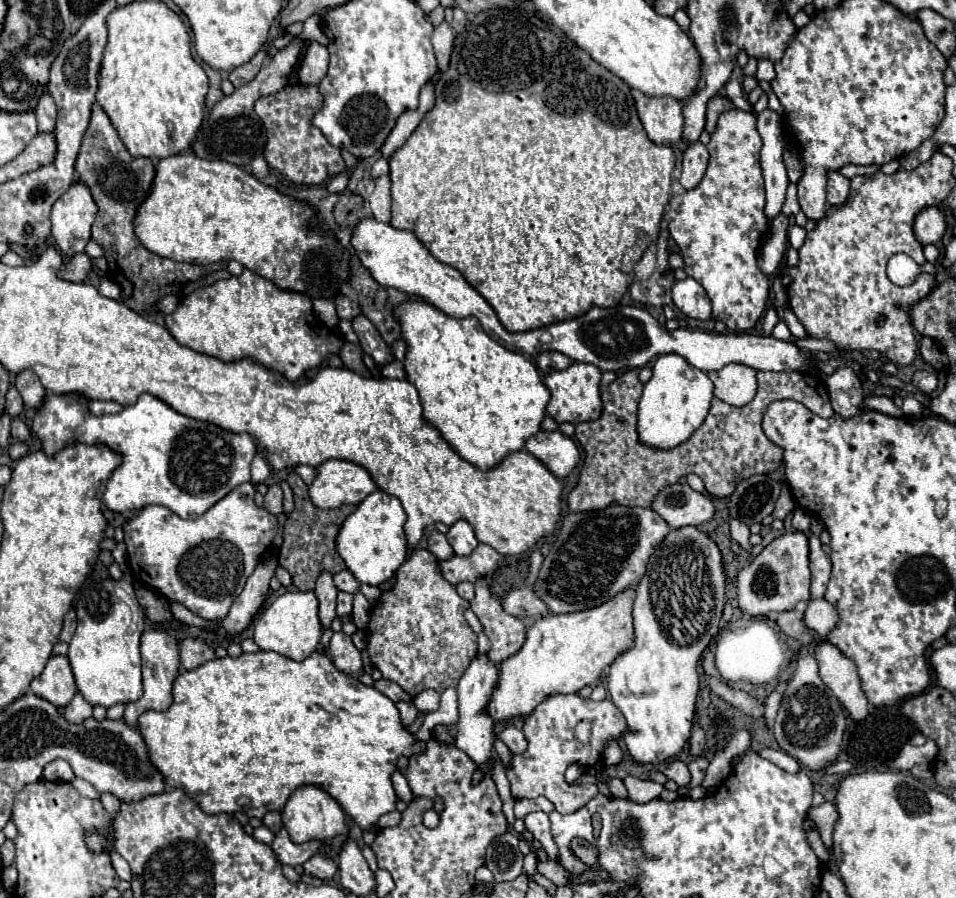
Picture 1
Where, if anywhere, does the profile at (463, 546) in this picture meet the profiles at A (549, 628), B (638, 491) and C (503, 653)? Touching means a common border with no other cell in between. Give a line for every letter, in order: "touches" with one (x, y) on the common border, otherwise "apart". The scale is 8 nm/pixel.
A: apart
B: apart
C: apart

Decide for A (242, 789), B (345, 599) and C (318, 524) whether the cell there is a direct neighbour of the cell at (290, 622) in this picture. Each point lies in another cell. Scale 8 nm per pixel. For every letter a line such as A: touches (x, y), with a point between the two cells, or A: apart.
A: touches (288, 656)
B: apart
C: touches (306, 590)

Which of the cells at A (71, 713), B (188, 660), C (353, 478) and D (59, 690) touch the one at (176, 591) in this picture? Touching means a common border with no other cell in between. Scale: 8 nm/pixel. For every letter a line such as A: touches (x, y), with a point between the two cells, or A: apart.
A: apart
B: apart
C: apart
D: apart

